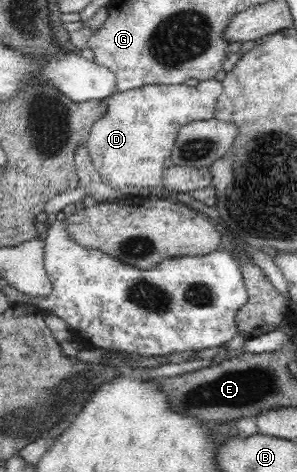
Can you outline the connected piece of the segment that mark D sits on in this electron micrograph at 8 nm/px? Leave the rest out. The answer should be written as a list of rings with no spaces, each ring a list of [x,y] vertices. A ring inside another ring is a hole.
[[[208,79],[196,86],[146,85],[134,90],[112,93],[107,100],[107,113],[88,132],[86,145],[94,169],[104,184],[110,186],[158,186],[164,174],[164,161],[171,158],[173,146],[181,127],[190,122],[211,120],[216,116],[218,97],[222,94],[220,81]]]

